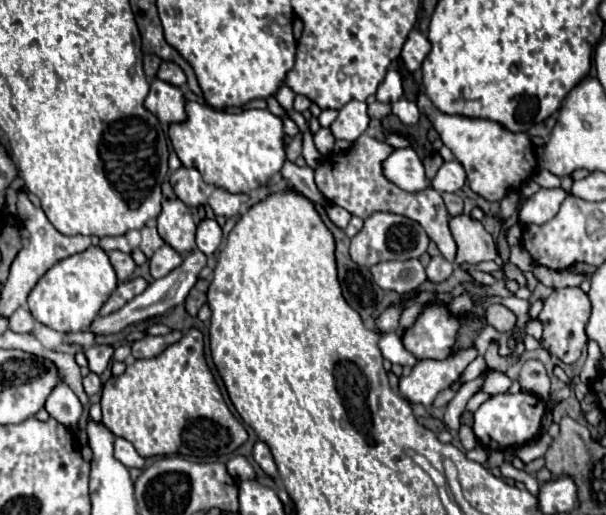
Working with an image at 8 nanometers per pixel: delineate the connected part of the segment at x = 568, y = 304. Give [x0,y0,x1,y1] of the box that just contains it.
[538,287,590,363]

